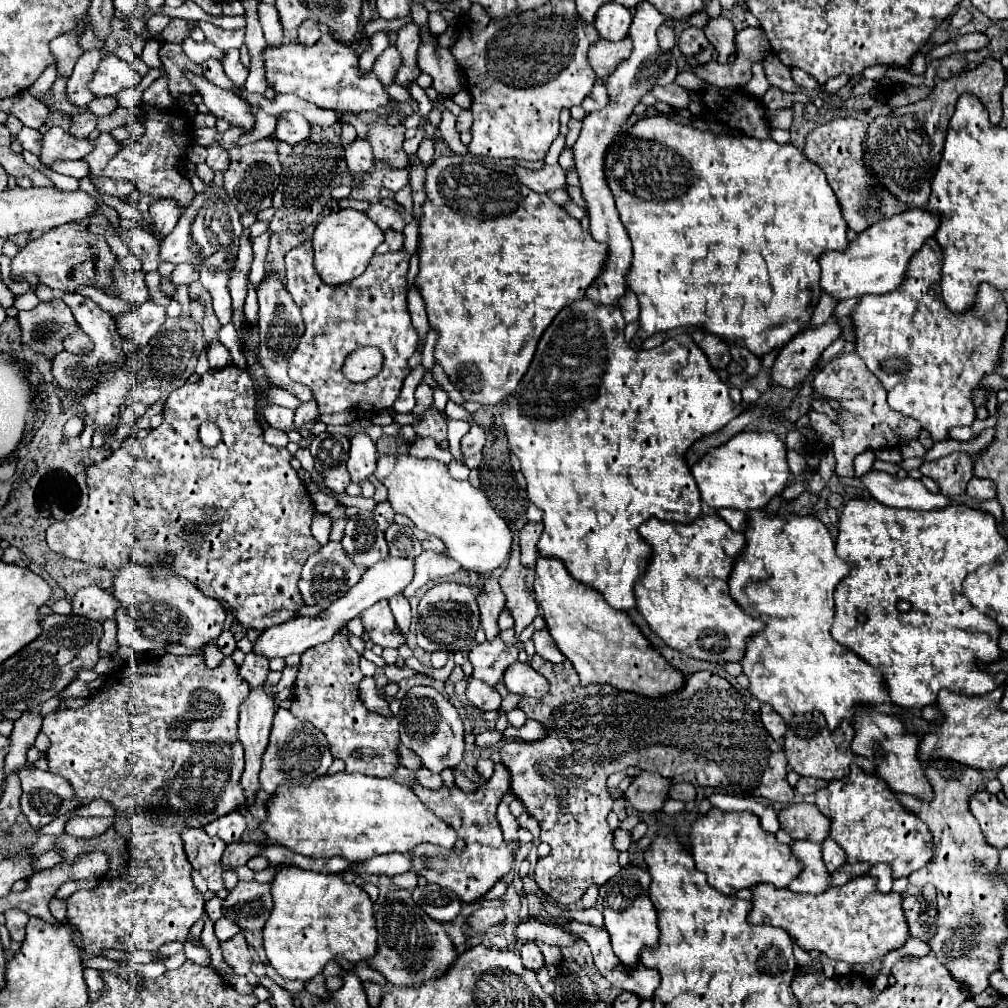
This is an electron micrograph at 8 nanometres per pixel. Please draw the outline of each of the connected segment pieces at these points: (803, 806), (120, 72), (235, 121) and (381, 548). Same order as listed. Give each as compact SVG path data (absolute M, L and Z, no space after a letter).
M794 803L780 811L780 827L792 839L808 839L822 843L830 831L830 819L818 811L812 803Z
M106 55L100 61L94 79L88 87L96 97L104 97L118 95L122 89L136 87L140 81L142 77L132 65L128 65L124 59L118 59L116 55Z
M186 73L186 79L194 85L194 89L198 91L198 95L204 97L204 105L216 117L222 117L222 119L230 121L232 125L240 125L246 133L252 131L252 127L254 127L254 115L250 113L250 107L248 107L248 103L244 99L236 97L232 91L216 87L214 83L210 83L202 75Z
M360 511L348 519L342 545L346 545L350 557L354 557L358 565L366 565L366 569L374 565L374 561L386 559L388 555L384 531L378 529L372 511Z

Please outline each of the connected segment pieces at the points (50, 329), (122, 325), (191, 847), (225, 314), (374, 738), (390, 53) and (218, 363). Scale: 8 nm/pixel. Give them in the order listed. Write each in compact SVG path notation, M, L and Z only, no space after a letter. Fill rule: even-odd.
M62 299L40 303L30 311L20 311L18 321L22 327L22 341L46 357L64 351L62 341L74 331L74 317Z
M148 301L140 305L138 311L132 311L124 317L118 317L116 327L122 337L128 337L138 349L144 347L164 325L166 321L166 307Z
M184 829L182 843L190 865L208 881L208 889L214 893L220 891L224 887L222 853L226 843L208 837L204 829Z
M214 183L206 185L204 193L198 193L192 203L180 215L180 221L174 227L174 233L162 241L160 257L162 261L170 261L174 265L180 263L198 263L200 265L200 283L210 291L214 299L214 311L218 315L220 325L230 323L230 293L226 289L226 279L230 269L234 267L234 257L238 253L238 239L244 227L240 223L238 211L232 207L224 187L214 187Z
M338 631L332 641L316 645L314 649L302 653L290 711L300 721L312 723L326 735L332 757L346 763L346 773L390 777L400 763L398 717L382 717L364 707L358 697L358 683L364 677L358 661L360 653L350 647L348 637L342 631ZM348 657L352 659L352 665L346 665Z
M390 45L390 47L386 47L384 53L376 59L376 63L374 63L374 73L376 73L378 81L386 87L386 85L392 85L392 83L394 83L400 65L402 65L400 53L398 53L398 49L396 49L394 45Z
M214 341L210 345L210 349L208 349L208 361L210 361L210 369L222 369L226 365L232 365L230 351L220 341Z

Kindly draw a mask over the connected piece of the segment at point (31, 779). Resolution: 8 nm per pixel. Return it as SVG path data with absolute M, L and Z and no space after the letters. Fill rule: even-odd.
M26 767L20 769L18 775L24 789L20 799L22 813L28 817L28 823L34 829L42 829L56 817L80 807L72 785L64 777L50 771Z

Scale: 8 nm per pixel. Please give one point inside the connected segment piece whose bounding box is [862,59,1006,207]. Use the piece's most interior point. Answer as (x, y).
(904, 152)

